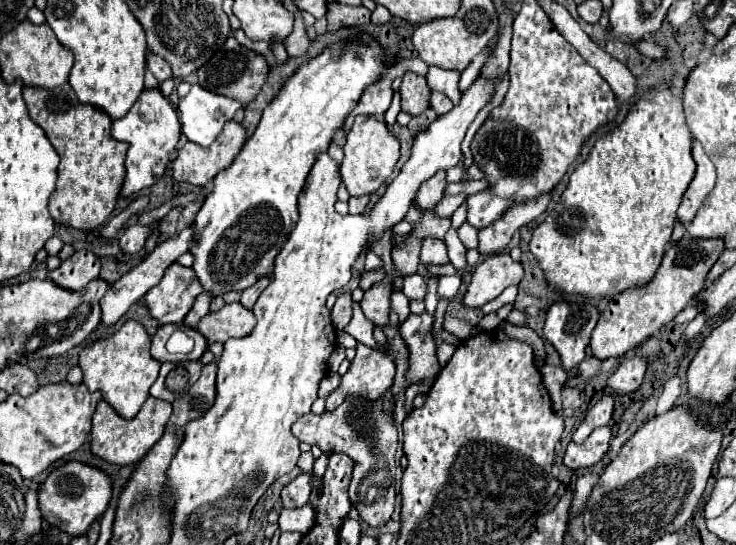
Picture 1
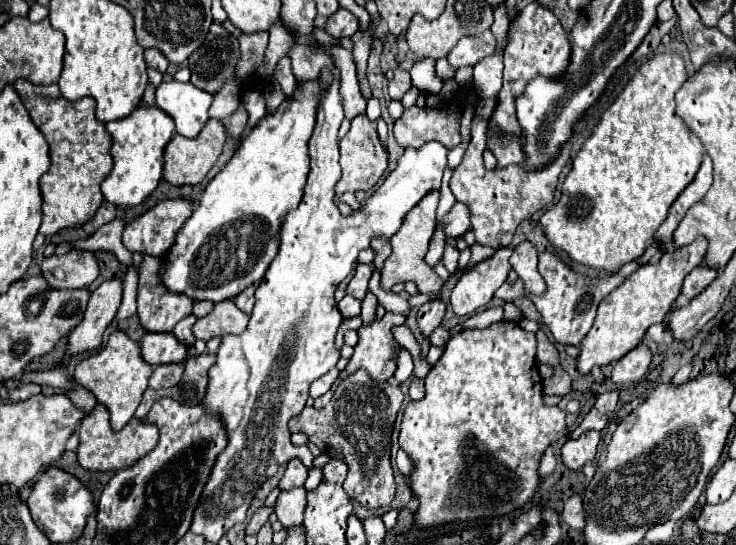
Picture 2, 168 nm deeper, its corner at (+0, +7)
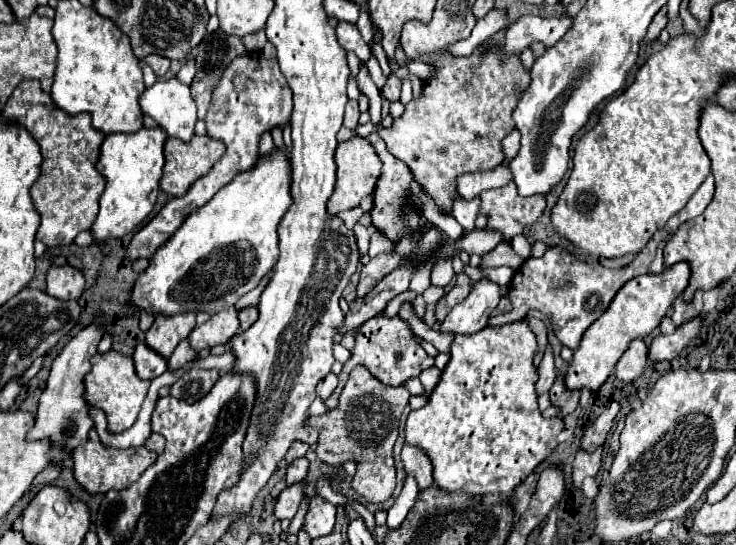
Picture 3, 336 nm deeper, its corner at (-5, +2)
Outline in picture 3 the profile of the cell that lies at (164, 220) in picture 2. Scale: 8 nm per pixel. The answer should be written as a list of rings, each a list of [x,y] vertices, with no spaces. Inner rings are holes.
[[[250,51],[244,57],[234,59],[226,67],[220,83],[216,85],[216,91],[212,93],[212,107],[206,115],[208,135],[214,139],[222,139],[226,145],[224,157],[212,167],[208,175],[200,177],[186,195],[170,199],[162,207],[162,211],[132,237],[126,249],[128,259],[132,261],[140,257],[150,259],[176,233],[176,229],[184,223],[184,219],[190,213],[204,207],[218,189],[222,189],[226,183],[232,181],[236,173],[248,171],[258,159],[260,135],[276,125],[284,127],[290,121],[290,111],[292,111],[292,91],[288,83],[284,83],[284,75],[280,73],[276,59],[266,59],[260,51]]]

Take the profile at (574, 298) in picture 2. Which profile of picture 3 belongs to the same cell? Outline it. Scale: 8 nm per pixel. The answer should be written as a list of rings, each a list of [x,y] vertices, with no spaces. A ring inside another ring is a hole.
[[[708,175],[700,189],[690,197],[690,201],[682,207],[680,213],[676,213],[664,229],[656,231],[652,241],[636,255],[636,259],[622,269],[606,269],[600,263],[588,263],[588,261],[578,261],[574,255],[570,255],[562,247],[550,247],[540,259],[526,259],[522,267],[516,271],[510,289],[508,289],[508,299],[512,301],[512,311],[506,315],[498,315],[490,319],[490,325],[504,325],[512,321],[520,321],[526,317],[530,309],[542,311],[554,329],[554,335],[560,339],[562,345],[570,347],[572,351],[580,345],[584,331],[608,309],[610,301],[618,293],[618,289],[628,283],[630,279],[644,275],[644,273],[662,273],[664,271],[664,243],[676,233],[676,229],[686,223],[688,219],[698,217],[712,201],[714,197],[714,177]]]

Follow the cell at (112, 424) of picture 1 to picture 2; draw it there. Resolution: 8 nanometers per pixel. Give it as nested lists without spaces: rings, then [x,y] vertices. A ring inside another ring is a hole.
[[[97,404],[79,426],[79,448],[77,448],[77,462],[81,468],[91,472],[117,472],[123,468],[131,468],[139,458],[151,452],[159,442],[157,426],[143,424],[141,420],[131,420],[121,432],[113,432],[109,426],[109,412],[105,406]]]

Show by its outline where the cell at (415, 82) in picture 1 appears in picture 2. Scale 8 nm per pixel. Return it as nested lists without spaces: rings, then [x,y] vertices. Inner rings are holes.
[[[395,70],[395,76],[393,76],[393,80],[389,82],[389,96],[391,96],[391,100],[399,100],[409,88],[411,88],[409,72]]]

